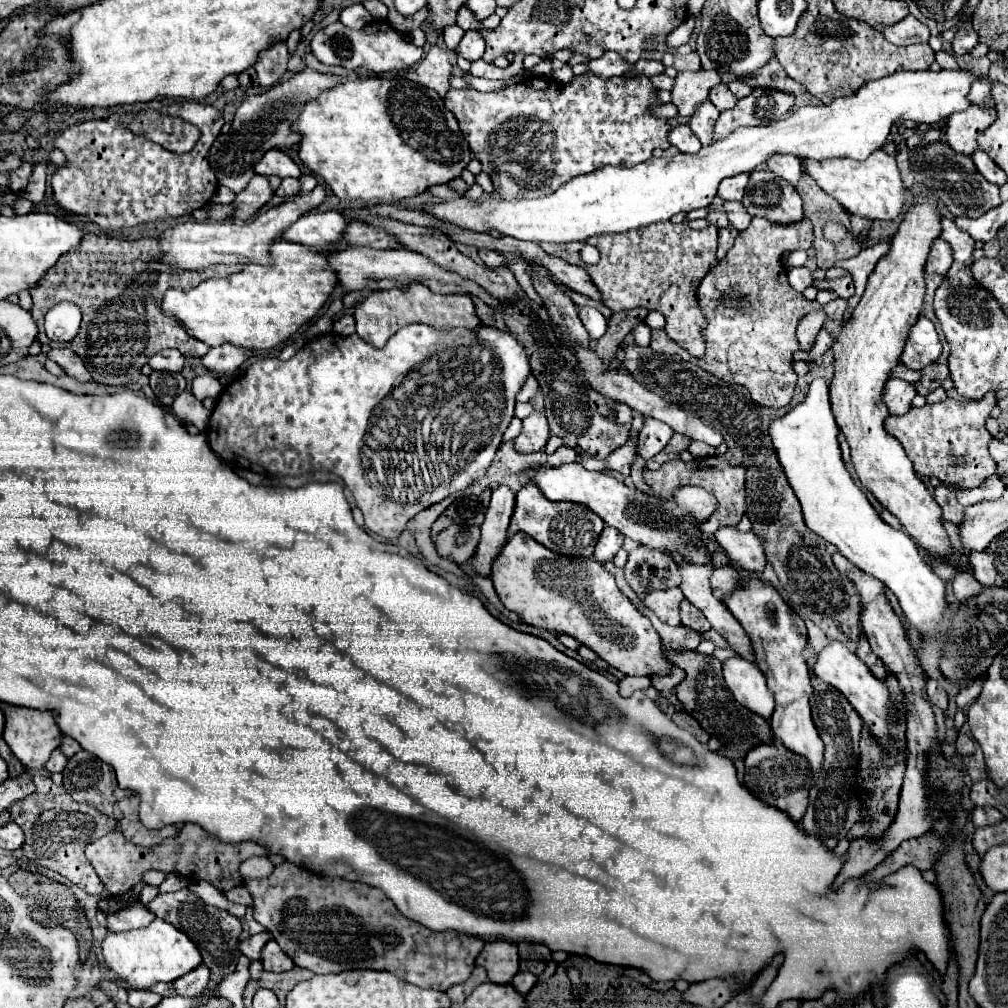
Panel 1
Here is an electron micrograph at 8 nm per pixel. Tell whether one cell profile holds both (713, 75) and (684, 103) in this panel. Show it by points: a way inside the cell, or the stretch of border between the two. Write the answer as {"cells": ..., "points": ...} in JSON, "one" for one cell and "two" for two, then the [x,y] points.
{"cells":"one","points":[[691,86]]}

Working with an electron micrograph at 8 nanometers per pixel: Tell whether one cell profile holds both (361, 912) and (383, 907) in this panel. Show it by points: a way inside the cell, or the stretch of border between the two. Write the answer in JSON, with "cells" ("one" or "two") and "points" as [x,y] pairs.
{"cells":"one","points":[[372,906]]}

